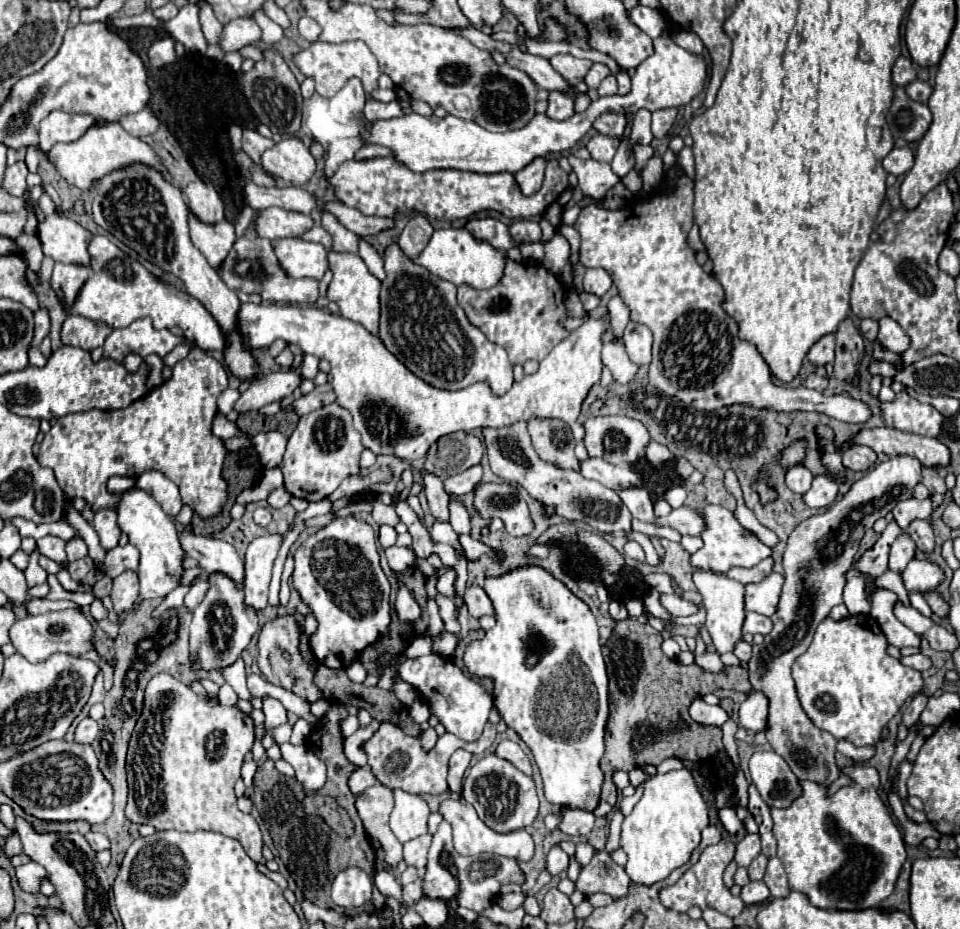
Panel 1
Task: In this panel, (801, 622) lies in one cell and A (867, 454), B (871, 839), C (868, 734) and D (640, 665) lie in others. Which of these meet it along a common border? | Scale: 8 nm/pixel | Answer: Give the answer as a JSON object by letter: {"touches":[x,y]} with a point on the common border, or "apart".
{"A":{"touches":[870,467]},"B":{"touches":[815,782]},"C":{"touches":[796,691]},"D":{"touches":[749,680]}}

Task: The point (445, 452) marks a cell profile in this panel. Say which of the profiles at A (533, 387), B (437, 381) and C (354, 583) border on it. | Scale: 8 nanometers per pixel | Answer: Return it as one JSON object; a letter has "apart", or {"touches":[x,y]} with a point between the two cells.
{"A":{"touches":[446,435]},"B":"apart","C":"apart"}

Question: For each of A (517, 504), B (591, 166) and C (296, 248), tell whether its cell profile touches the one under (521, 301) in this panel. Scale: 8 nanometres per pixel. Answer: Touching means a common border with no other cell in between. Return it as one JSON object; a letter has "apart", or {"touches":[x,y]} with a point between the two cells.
{"A":"apart","B":"apart","C":"apart"}

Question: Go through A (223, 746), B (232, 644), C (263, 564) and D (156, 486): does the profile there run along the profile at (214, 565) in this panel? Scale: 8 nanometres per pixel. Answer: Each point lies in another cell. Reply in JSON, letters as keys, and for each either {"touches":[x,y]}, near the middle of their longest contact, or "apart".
{"A":"apart","B":{"touches":[227,579]},"C":{"touches":[244,573]},"D":"apart"}

